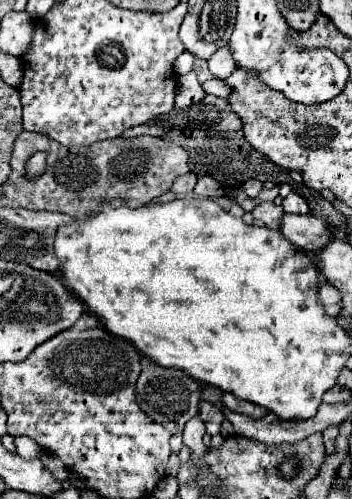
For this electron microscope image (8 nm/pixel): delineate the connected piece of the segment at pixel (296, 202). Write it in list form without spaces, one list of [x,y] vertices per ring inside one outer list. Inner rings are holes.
[[[292,191],[288,197],[284,197],[282,207],[284,207],[284,211],[286,211],[286,213],[300,213],[300,215],[310,213],[308,203],[306,203],[298,193],[294,193],[294,191]]]

